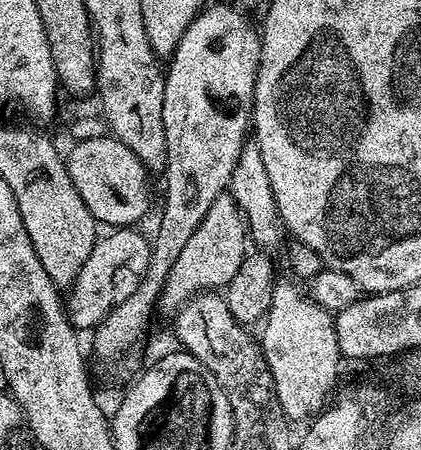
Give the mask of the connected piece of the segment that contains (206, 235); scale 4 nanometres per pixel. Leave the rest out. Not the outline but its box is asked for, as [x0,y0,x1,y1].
[159,192,247,315]

